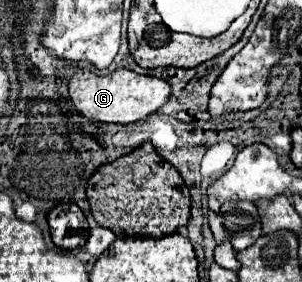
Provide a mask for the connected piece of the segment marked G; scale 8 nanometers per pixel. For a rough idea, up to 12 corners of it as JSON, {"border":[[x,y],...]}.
{"border":[[76,70],[68,96],[92,122],[132,124],[170,98],[162,78]]}

